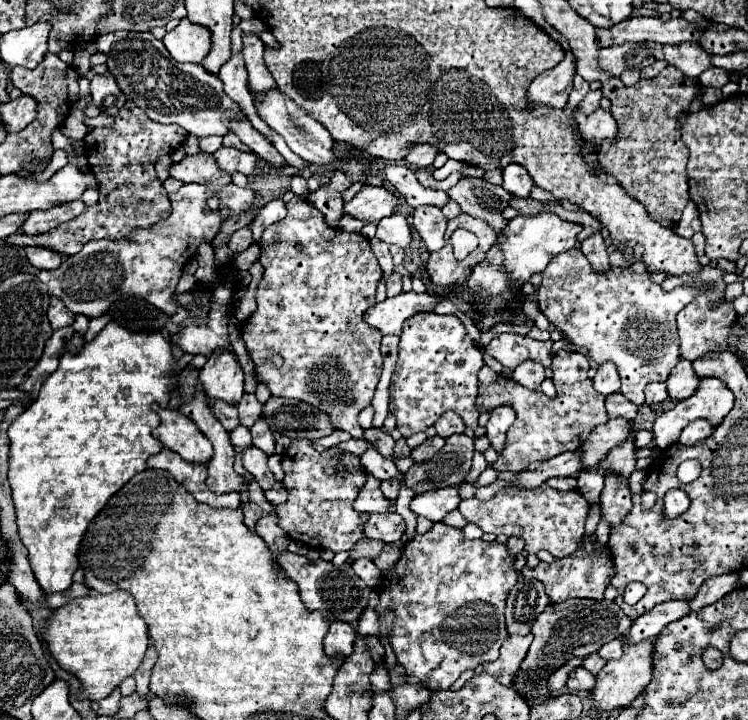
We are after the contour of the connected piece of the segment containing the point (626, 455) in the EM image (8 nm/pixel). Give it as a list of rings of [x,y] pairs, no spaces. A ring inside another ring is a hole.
[[[629,434],[627,440],[623,440],[621,444],[617,444],[613,448],[613,452],[609,452],[609,456],[605,458],[605,464],[601,464],[601,468],[595,468],[599,472],[617,472],[623,478],[629,478],[629,474],[635,470],[635,456],[637,448],[635,448],[635,434]]]

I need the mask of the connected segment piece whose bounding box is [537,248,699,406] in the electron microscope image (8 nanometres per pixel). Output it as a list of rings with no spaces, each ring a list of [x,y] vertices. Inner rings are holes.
[[[573,248],[561,256],[555,256],[551,264],[541,272],[543,280],[537,292],[537,304],[539,310],[545,314],[545,318],[555,324],[555,328],[563,334],[565,340],[573,342],[575,346],[581,346],[587,350],[591,360],[595,364],[613,362],[619,376],[621,376],[621,394],[633,402],[635,406],[641,406],[645,402],[643,390],[649,382],[665,382],[671,370],[679,362],[679,334],[677,334],[677,322],[675,316],[699,296],[699,288],[695,286],[679,286],[671,292],[663,292],[659,284],[651,282],[649,272],[635,272],[631,266],[611,266],[606,273],[597,272],[591,268],[589,260],[583,256],[581,250]]]

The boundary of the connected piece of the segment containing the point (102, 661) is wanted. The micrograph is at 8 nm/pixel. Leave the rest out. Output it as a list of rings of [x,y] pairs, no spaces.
[[[123,590],[69,600],[49,614],[43,638],[55,662],[81,682],[81,700],[101,700],[109,696],[123,678],[137,670],[149,646],[147,624],[137,616],[133,596]]]

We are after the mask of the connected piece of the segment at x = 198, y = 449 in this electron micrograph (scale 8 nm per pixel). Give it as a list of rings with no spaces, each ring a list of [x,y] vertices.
[[[153,406],[153,410],[161,418],[161,426],[153,430],[153,436],[163,442],[165,448],[177,452],[185,462],[191,464],[207,464],[213,456],[213,448],[207,436],[201,436],[201,430],[177,410]]]

